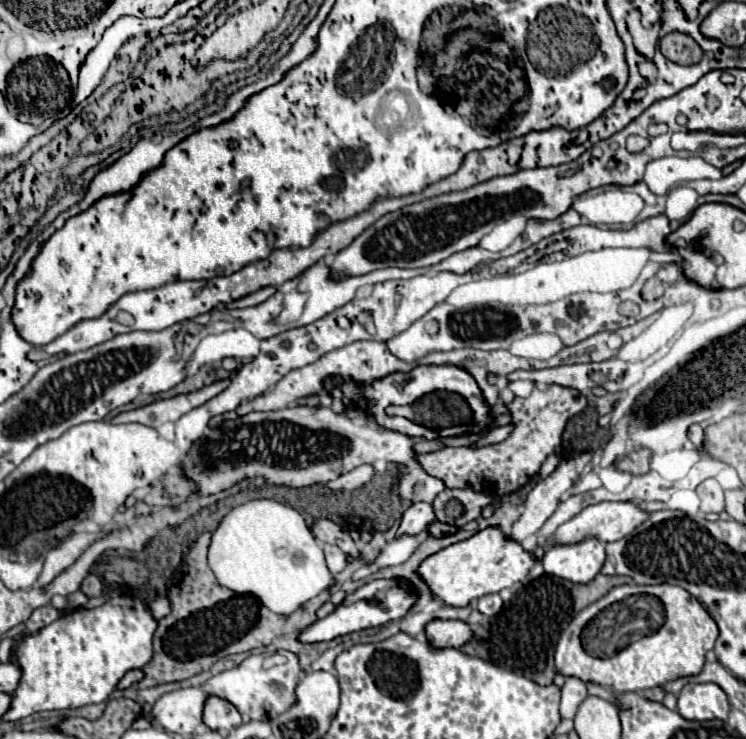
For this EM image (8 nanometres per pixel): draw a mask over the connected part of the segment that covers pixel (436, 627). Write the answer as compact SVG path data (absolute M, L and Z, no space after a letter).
M432 620L426 636L434 648L460 648L472 638L472 630L462 620Z

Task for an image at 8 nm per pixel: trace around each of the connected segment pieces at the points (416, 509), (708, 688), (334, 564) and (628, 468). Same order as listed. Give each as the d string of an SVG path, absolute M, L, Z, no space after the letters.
M416 502L402 514L402 524L398 528L398 536L418 534L418 532L426 530L432 522L434 522L432 506L426 504L426 502Z
M686 684L678 694L678 712L686 720L728 720L730 702L726 692L714 684Z
M324 544L324 554L326 554L326 564L328 564L328 570L332 574L338 574L346 568L348 564L348 556L338 548L338 546L332 546L332 544Z
M640 448L636 452L630 452L622 458L618 458L614 462L614 466L622 472L630 472L630 474L646 474L648 472L648 462L650 462L650 450L648 448Z

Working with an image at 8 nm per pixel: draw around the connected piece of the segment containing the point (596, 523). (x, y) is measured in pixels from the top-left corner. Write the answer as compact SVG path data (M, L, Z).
M630 500L628 502L600 502L600 504L584 508L578 516L562 524L562 528L558 528L554 536L554 542L580 542L582 538L588 538L588 536L596 536L602 542L614 542L630 534L646 518L648 518L648 512L640 508L636 502L630 502Z

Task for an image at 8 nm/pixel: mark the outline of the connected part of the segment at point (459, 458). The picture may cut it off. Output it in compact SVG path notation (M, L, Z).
M552 384L546 390L534 388L530 398L514 398L506 408L512 416L514 430L504 442L480 448L446 446L430 454L420 454L418 460L422 468L430 476L442 480L446 488L472 488L488 496L508 496L528 484L528 480L540 470L546 456L552 454L554 448L562 442L566 422L586 408L586 396L578 390Z

